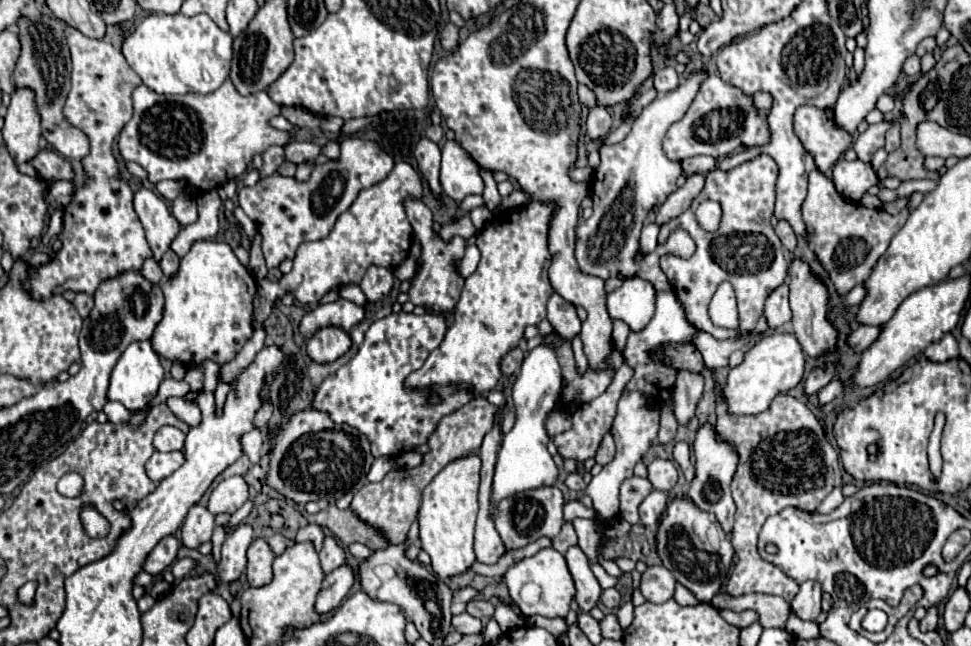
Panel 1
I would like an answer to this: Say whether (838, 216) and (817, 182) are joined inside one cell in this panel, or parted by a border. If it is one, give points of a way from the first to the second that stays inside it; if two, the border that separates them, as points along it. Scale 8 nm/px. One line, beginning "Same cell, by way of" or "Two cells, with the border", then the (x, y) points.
Same cell, by way of (833, 205)

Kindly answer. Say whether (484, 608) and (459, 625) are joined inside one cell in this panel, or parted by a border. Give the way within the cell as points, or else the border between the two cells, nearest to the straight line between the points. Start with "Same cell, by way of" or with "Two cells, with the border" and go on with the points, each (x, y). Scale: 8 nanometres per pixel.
Two cells, with the border (465, 611), (468, 614), (470, 614), (470, 616), (475, 616), (476, 618), (479, 618), (484, 621)

